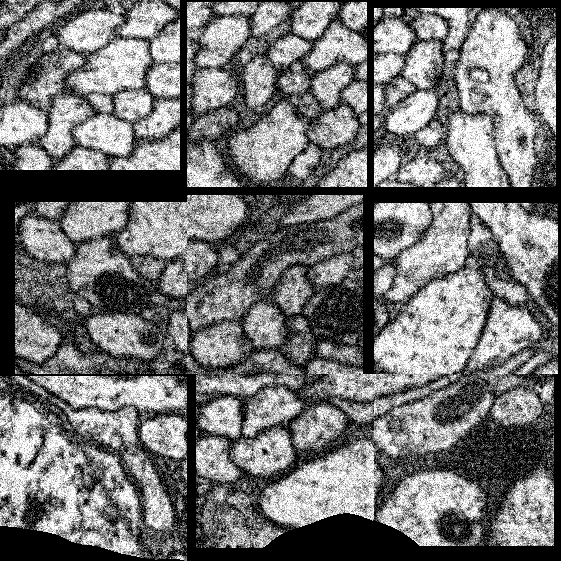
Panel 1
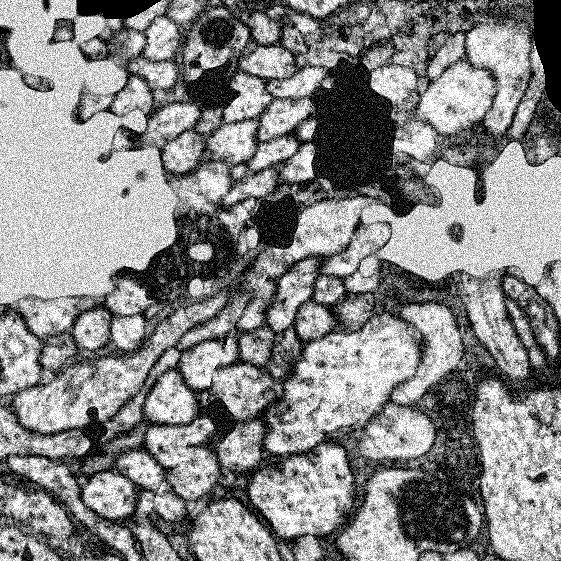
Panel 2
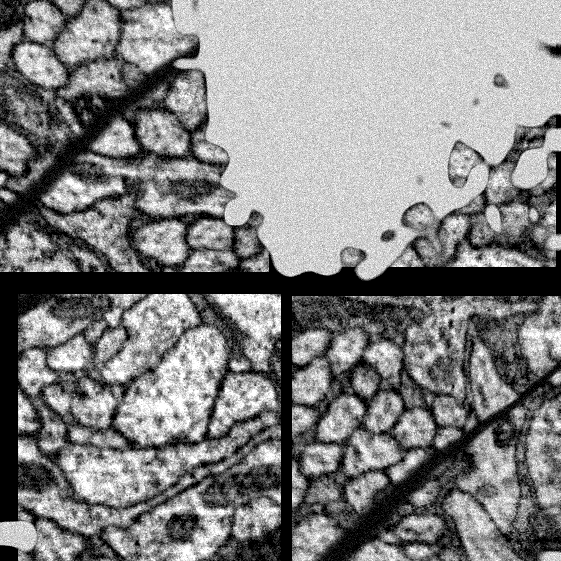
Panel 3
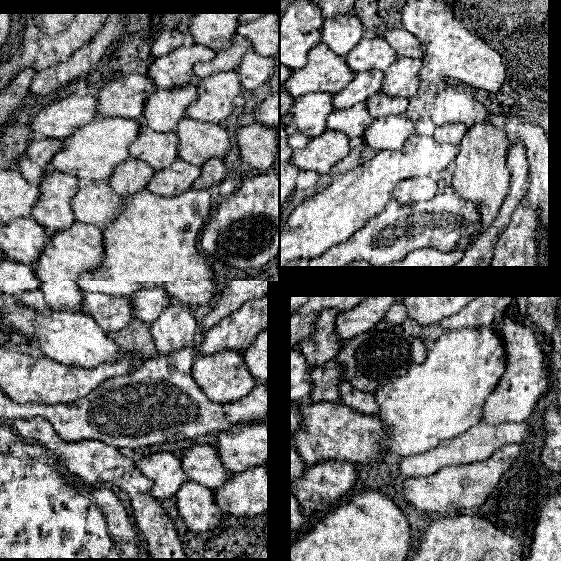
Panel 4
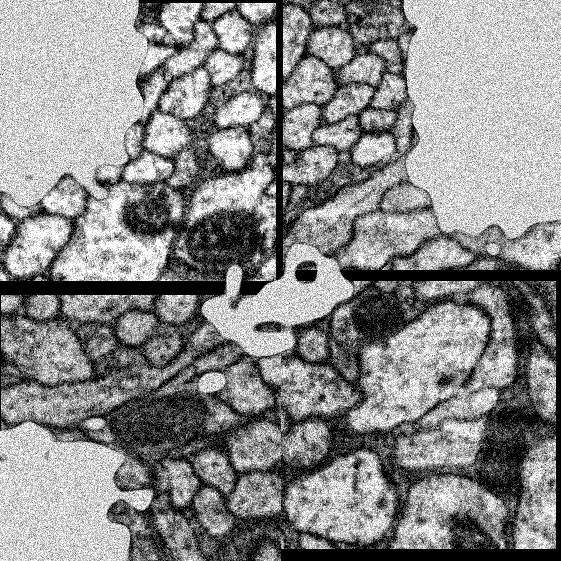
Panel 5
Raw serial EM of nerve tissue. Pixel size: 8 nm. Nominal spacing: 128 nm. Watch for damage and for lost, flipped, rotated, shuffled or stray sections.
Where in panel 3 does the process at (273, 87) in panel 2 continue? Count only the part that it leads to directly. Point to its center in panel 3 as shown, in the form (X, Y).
(415, 428)

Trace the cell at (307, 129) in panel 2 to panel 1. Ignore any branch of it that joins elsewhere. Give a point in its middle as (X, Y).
(400, 88)

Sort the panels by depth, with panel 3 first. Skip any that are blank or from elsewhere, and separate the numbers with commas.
3, 1, 4, 5, 2

